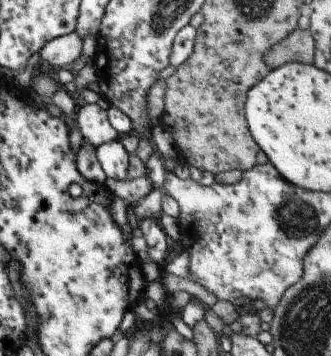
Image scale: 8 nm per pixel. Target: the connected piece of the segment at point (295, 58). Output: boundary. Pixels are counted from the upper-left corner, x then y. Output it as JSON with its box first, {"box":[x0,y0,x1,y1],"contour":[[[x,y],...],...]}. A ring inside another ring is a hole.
{"box":[263,28,314,70],"contour":[[[296,28],[285,39],[274,44],[265,54],[263,62],[269,70],[276,69],[288,62],[312,64],[314,42],[308,29]]]}

